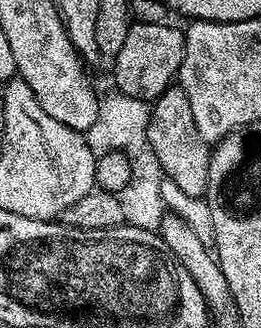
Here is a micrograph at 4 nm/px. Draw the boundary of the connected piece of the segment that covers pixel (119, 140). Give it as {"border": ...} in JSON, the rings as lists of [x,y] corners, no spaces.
{"border":[[[113,92],[113,95],[107,99],[103,98],[100,103],[95,123],[85,132],[88,147],[96,158],[113,150],[121,150],[126,154],[131,164],[132,178],[127,182],[127,187],[123,188],[118,195],[122,219],[133,227],[158,231],[167,207],[162,200],[162,184],[165,181],[162,166],[151,149],[150,141],[147,140],[150,105],[120,92]]]}

